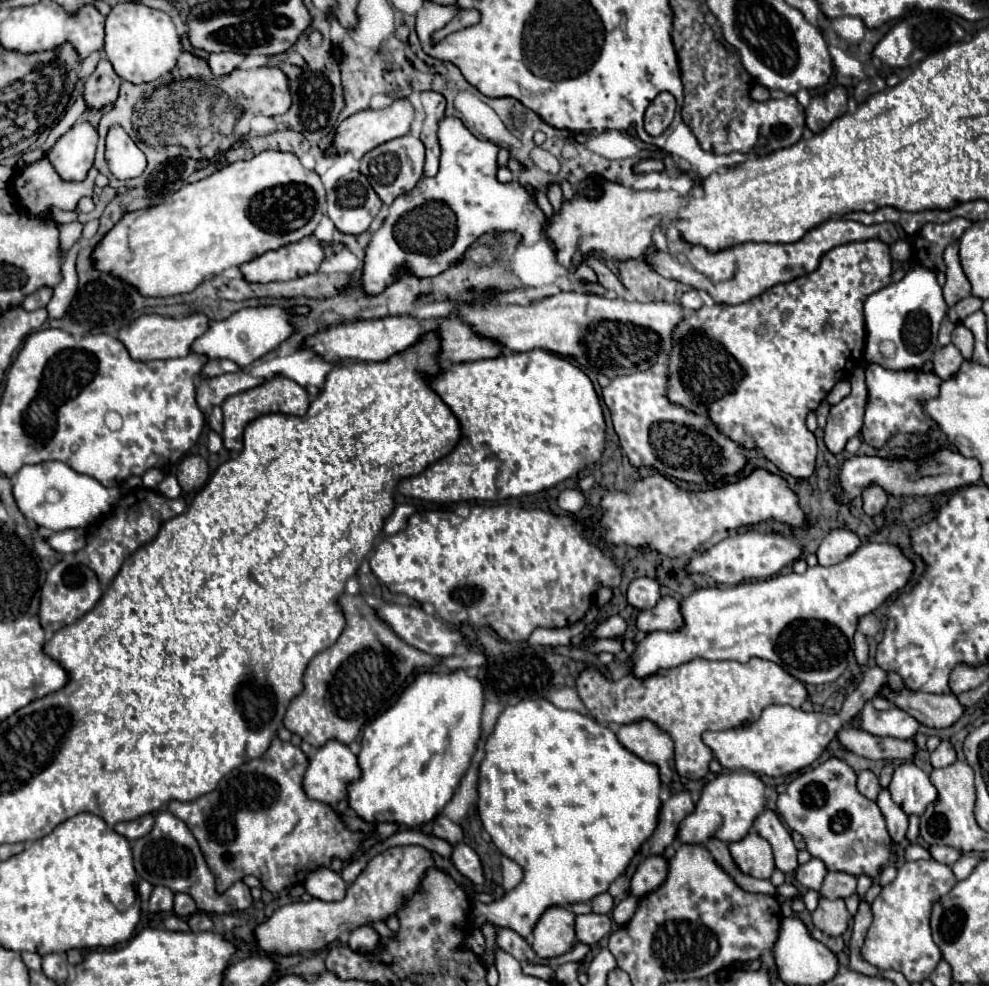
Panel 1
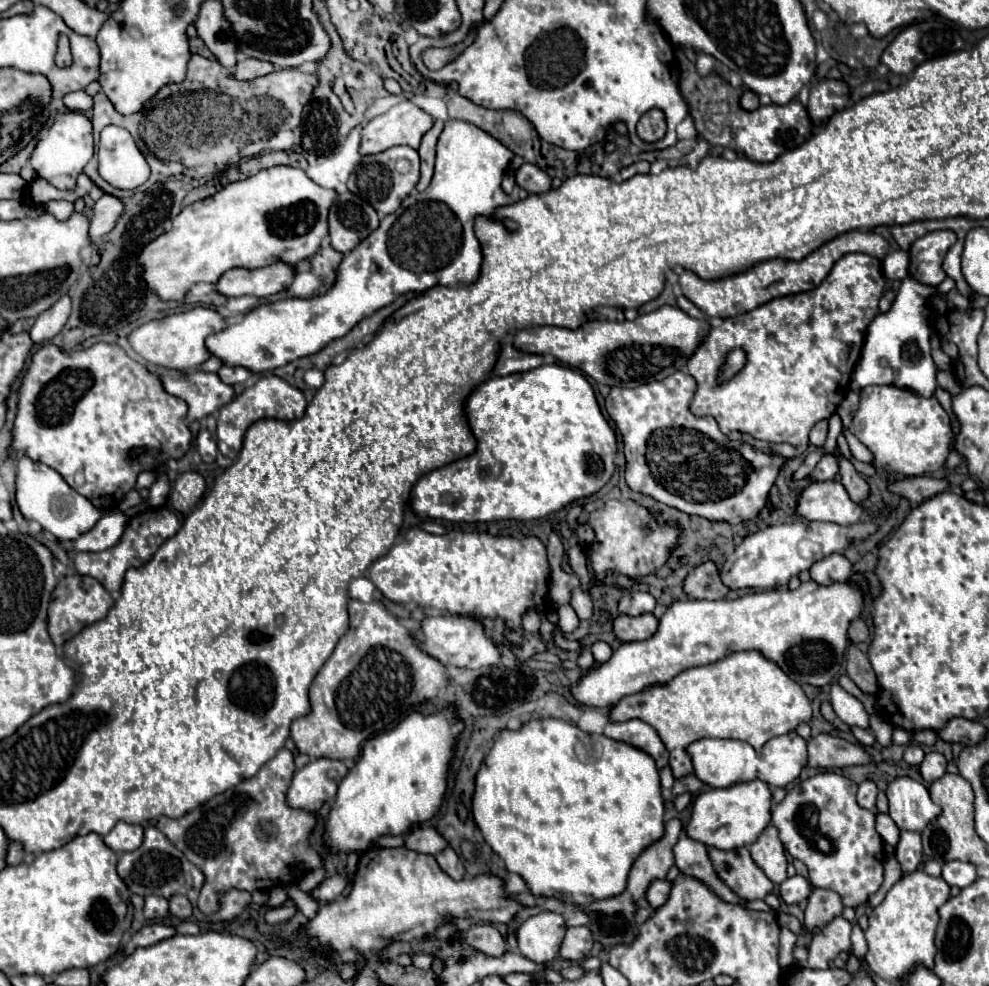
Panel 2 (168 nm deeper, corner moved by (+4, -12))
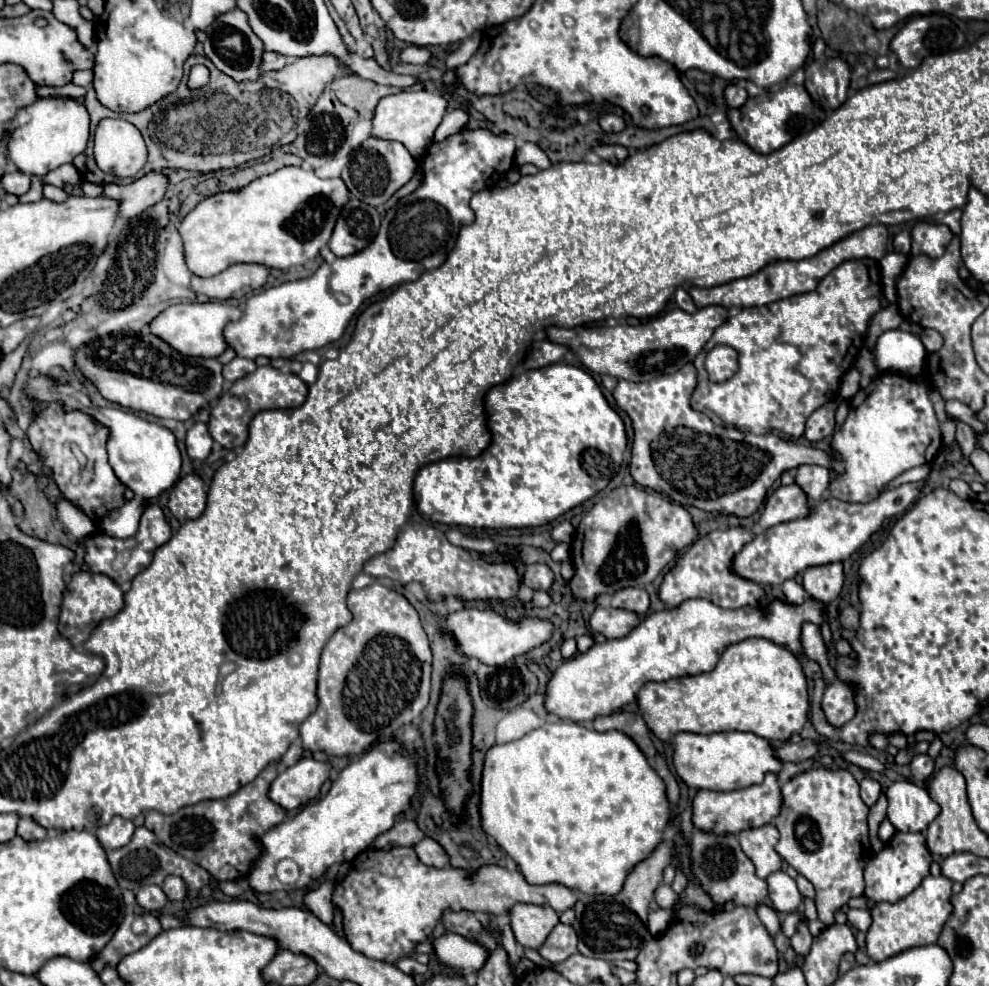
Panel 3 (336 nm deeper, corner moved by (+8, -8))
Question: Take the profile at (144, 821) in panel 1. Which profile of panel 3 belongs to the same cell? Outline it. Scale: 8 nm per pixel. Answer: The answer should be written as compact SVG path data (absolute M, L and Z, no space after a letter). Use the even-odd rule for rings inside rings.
M114 817L108 825L96 831L96 837L104 849L120 849L130 843L134 835L134 823L124 817Z

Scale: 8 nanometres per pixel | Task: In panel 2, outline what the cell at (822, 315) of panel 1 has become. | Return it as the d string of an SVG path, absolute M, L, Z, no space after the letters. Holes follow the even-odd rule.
M850 253L834 265L832 273L814 291L778 297L750 313L726 319L720 327L714 327L708 333L704 343L696 349L686 365L690 375L698 381L698 389L690 405L692 413L700 417L712 415L720 431L730 439L742 439L746 443L752 443L752 439L756 443L762 441L774 455L792 459L804 453L808 447L810 429L818 421L834 415L838 397L842 401L848 391L850 373L862 353L868 321L872 321L872 317L878 313L878 301L884 295L884 285L886 281L882 275L882 263L876 257ZM734 347L742 347L748 353L748 363L726 385L720 385L718 371L722 359Z

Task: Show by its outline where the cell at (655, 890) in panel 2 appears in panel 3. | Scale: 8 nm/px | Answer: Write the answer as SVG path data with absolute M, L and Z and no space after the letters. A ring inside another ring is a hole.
M660 885L658 889L656 889L656 893L654 893L654 901L658 903L658 907L662 907L662 909L668 909L668 907L672 907L674 905L674 901L676 901L676 893L674 893L674 889L670 887L670 885Z

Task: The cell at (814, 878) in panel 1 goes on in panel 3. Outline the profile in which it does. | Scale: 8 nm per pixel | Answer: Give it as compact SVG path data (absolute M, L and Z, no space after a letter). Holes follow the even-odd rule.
M776 871L766 881L768 881L768 895L776 911L792 913L800 907L802 895L798 891L796 881L786 871Z

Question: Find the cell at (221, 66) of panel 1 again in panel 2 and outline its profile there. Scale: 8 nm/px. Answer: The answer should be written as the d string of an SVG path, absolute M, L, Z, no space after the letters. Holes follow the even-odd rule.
M242 57L234 69L234 77L236 79L256 79L256 77L262 77L262 75L268 75L274 71L274 65L268 63L268 61L256 61L254 57Z

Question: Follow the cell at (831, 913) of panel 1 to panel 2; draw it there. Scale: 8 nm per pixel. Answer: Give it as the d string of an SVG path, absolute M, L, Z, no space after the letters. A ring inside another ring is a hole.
M836 917L826 927L822 927L810 943L808 949L808 967L810 969L828 969L830 963L842 951L852 951L850 941L852 925L844 917Z

